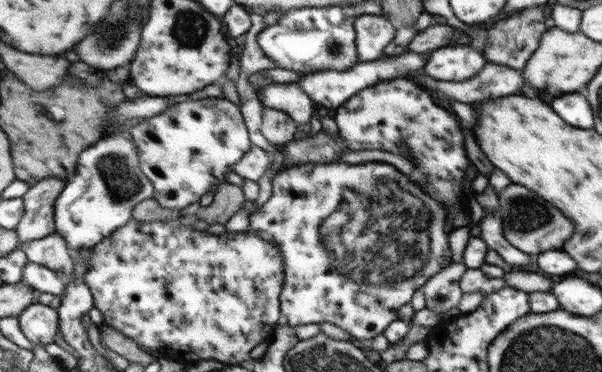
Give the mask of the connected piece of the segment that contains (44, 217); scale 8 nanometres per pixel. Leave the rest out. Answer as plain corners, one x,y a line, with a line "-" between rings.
51,176
31,186
23,195
26,207
18,225
19,248
29,241
45,239
57,232
56,202
66,188
68,180

